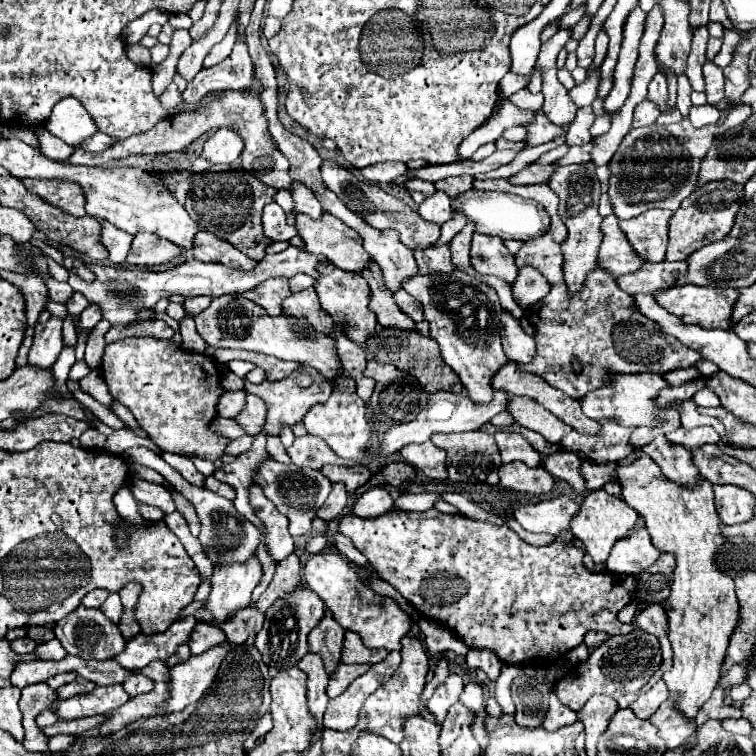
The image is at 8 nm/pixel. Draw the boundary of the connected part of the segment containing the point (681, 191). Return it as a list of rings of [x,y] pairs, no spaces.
[[[738,107],[736,111],[730,111],[724,125],[716,123],[702,129],[692,127],[688,119],[682,119],[678,125],[660,131],[656,125],[632,129],[610,161],[612,179],[608,195],[614,205],[614,213],[620,219],[632,219],[654,207],[676,211],[680,203],[696,191],[700,163],[710,151],[712,143],[728,129],[744,123],[750,113],[752,111],[748,111],[748,107]]]

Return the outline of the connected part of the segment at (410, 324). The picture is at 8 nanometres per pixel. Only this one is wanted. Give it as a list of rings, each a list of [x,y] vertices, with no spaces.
[[[374,263],[374,267],[368,267],[368,271],[362,273],[362,277],[368,281],[368,285],[372,289],[372,303],[370,303],[370,307],[376,313],[378,323],[382,327],[396,327],[400,331],[416,331],[414,319],[410,319],[396,305],[394,293],[386,287],[380,267],[376,267],[376,263]]]

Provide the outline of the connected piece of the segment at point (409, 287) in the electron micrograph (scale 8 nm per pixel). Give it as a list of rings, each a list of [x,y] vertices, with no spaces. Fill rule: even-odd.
[[[454,269],[452,273],[426,273],[426,275],[418,271],[416,275],[402,281],[402,289],[406,289],[412,297],[416,297],[424,305],[424,317],[430,323],[430,335],[438,341],[442,359],[458,373],[464,389],[468,391],[468,397],[478,405],[488,405],[494,395],[492,377],[496,375],[496,371],[500,371],[500,367],[504,367],[510,361],[500,345],[502,307],[498,301],[498,293],[490,285],[458,269]]]

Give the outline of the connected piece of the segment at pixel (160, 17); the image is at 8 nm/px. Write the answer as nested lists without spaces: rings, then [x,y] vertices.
[[[148,11],[140,19],[134,19],[132,23],[128,23],[128,27],[124,27],[124,39],[126,39],[126,43],[138,43],[146,35],[146,31],[148,31],[150,25],[154,25],[154,23],[166,25],[168,17],[170,15],[164,13],[164,11]]]

